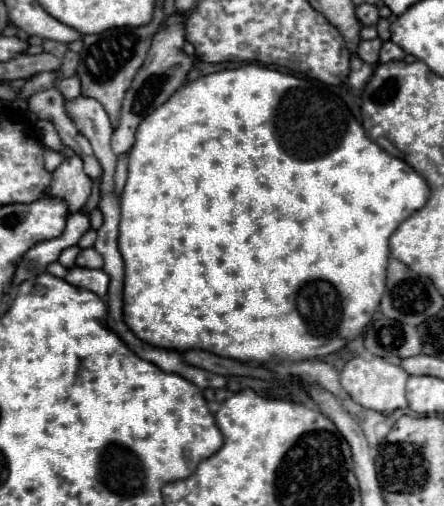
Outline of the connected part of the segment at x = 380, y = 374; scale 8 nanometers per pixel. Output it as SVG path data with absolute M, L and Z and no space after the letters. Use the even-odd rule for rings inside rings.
M373 357L371 361L365 359L351 359L345 363L343 371L341 371L341 387L349 393L349 397L359 403L365 409L373 409L373 411L381 411L391 415L395 409L405 409L407 407L407 399L405 399L405 385L407 385L409 375L397 367L387 363L381 357Z

